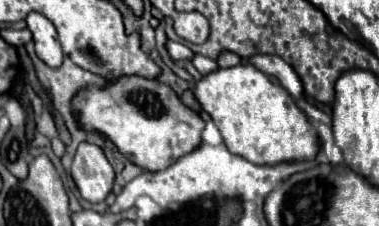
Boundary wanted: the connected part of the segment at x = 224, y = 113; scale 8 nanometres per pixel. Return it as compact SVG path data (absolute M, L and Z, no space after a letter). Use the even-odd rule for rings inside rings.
M253 64L219 68L203 76L195 86L195 98L217 124L229 152L253 164L281 164L313 160L323 148L317 128L295 104L291 94L269 80Z

